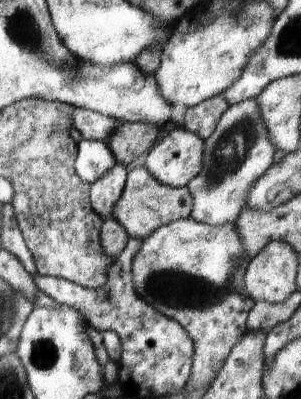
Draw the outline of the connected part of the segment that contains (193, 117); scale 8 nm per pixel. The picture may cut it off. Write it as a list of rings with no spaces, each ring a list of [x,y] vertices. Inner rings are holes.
[[[224,94],[206,99],[187,110],[183,127],[206,140],[215,133],[216,126],[229,106]]]

